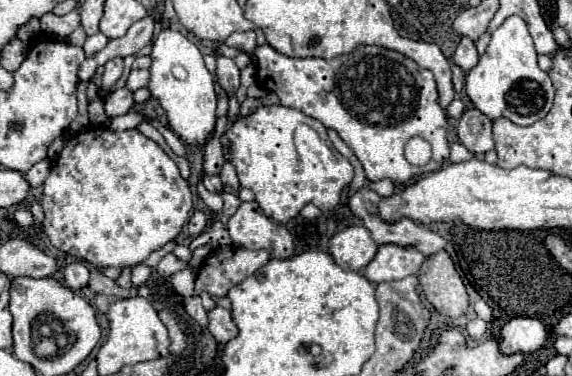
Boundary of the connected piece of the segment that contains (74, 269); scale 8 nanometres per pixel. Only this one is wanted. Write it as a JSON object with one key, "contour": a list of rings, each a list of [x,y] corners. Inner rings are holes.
{"contour":[[[72,262],[62,272],[64,272],[64,284],[72,290],[82,290],[88,284],[88,268],[82,262]]]}

